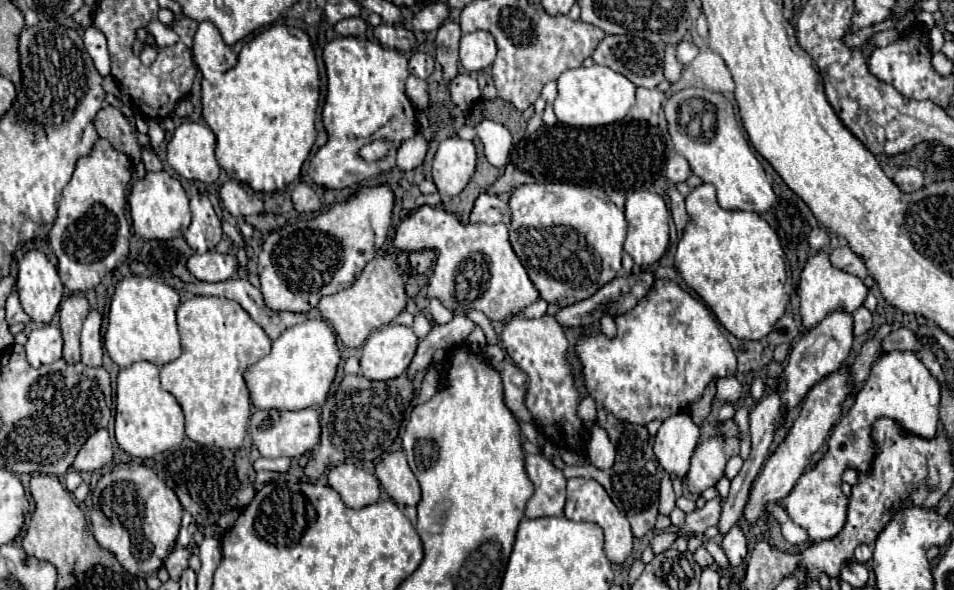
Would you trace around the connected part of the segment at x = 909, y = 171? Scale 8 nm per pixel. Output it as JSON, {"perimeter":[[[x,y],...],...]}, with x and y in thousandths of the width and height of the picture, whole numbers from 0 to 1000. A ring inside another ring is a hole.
{"perimeter":[[[943,285],[937,295],[937,308],[945,319],[945,325],[958,325],[969,315],[969,298],[962,285]]]}

